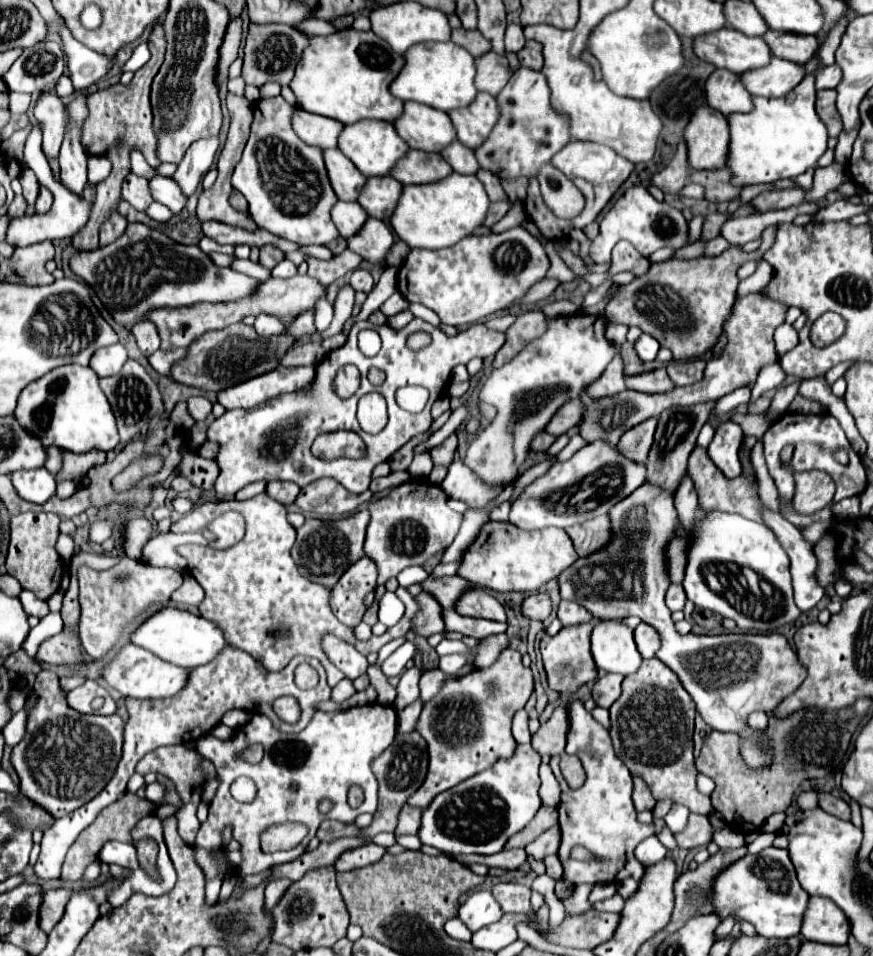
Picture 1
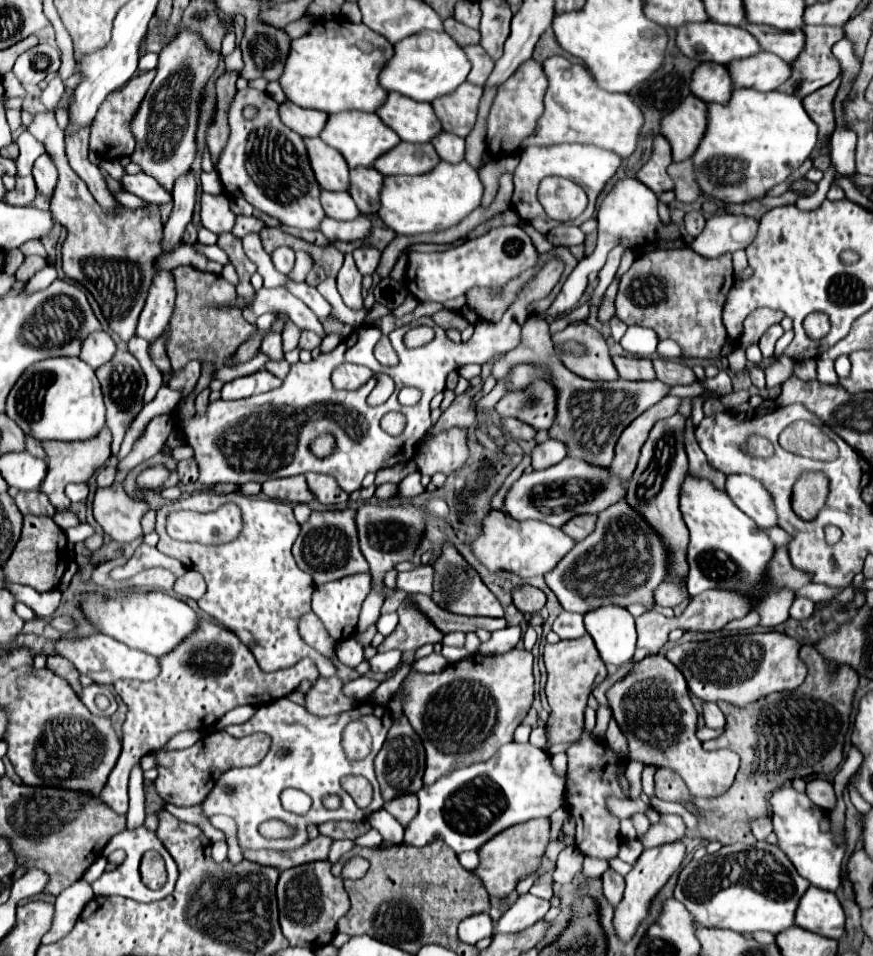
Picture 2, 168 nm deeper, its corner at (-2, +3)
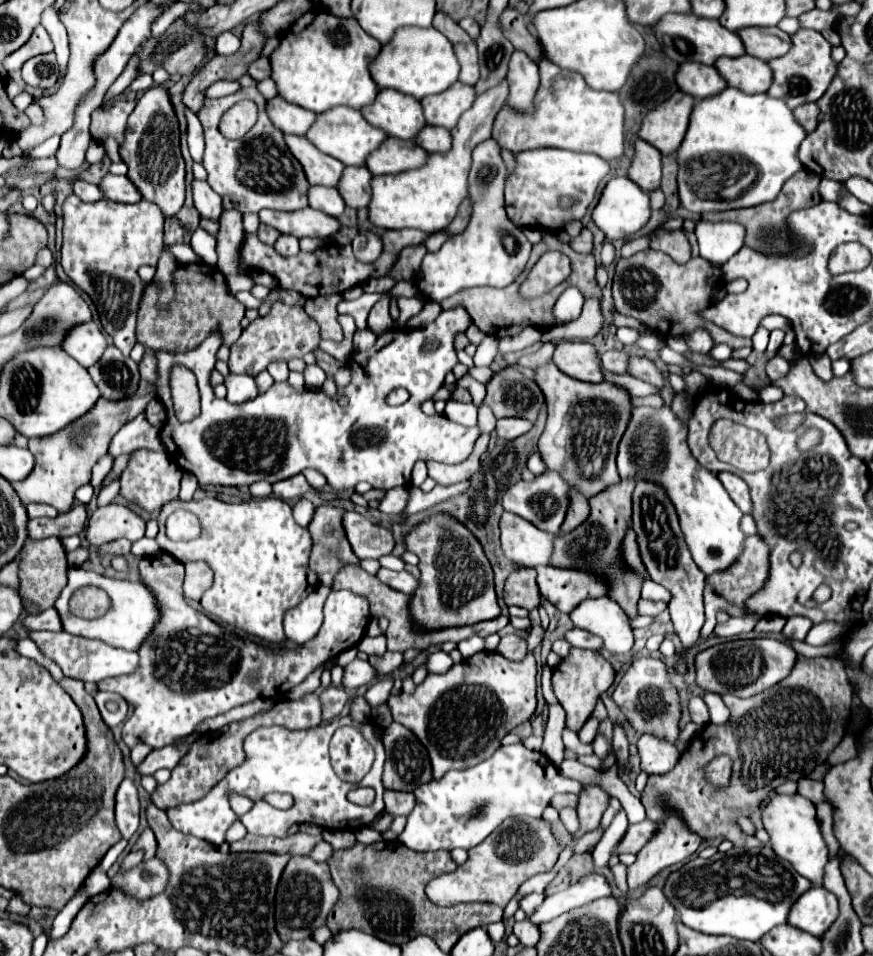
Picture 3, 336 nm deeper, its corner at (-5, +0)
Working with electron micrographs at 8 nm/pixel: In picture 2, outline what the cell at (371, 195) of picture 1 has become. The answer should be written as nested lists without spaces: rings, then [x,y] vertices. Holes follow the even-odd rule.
[[[357,167],[349,173],[349,195],[357,203],[357,209],[363,215],[377,213],[379,209],[379,191],[383,185],[383,177],[373,167]]]

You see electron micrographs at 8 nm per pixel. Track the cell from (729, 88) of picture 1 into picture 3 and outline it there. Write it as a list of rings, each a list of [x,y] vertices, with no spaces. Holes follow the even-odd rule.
[[[700,62],[680,64],[680,74],[676,74],[676,82],[682,92],[692,94],[694,98],[712,98],[728,88],[726,80],[714,66],[704,66]]]

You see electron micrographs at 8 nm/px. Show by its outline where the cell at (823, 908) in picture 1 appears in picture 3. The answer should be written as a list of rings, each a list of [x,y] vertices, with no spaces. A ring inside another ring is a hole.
[[[812,886],[794,902],[788,914],[788,924],[822,938],[838,914],[838,898],[822,886]]]

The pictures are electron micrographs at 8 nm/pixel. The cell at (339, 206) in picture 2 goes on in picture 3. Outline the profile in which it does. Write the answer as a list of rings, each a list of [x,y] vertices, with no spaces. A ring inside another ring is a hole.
[[[312,186],[308,190],[308,200],[310,200],[310,208],[320,210],[320,212],[330,214],[330,216],[342,216],[346,210],[344,198],[340,196],[340,192],[336,188]]]

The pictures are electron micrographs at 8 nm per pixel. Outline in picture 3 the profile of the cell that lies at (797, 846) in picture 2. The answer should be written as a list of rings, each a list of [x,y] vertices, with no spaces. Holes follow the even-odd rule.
[[[776,794],[764,806],[762,822],[764,822],[766,832],[770,834],[770,844],[772,844],[774,852],[780,858],[788,860],[814,886],[822,886],[824,866],[828,862],[828,848],[826,848],[826,842],[820,834],[820,824],[818,824],[818,818],[816,818],[814,804],[800,794],[794,794],[794,796]]]

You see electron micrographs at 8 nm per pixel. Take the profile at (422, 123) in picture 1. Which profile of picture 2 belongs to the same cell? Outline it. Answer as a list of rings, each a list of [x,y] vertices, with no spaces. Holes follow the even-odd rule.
[[[389,93],[385,101],[387,103],[375,113],[401,137],[401,141],[429,143],[441,131],[431,103],[419,103],[397,93]]]

